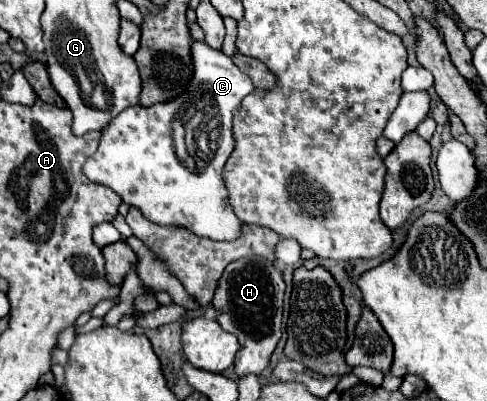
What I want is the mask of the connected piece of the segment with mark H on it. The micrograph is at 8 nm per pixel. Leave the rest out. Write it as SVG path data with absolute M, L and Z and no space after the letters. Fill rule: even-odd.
M242 257L232 261L224 269L212 305L216 309L216 321L224 327L224 331L232 333L240 341L234 365L238 377L246 373L260 375L268 367L270 355L280 339L284 289L286 285L282 279L282 271L264 257Z

